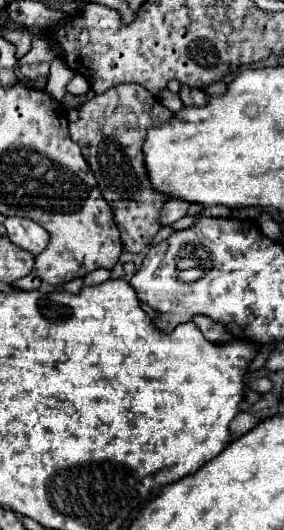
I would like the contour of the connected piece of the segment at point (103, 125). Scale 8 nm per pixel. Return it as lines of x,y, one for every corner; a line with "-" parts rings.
119,84
79,106
79,118
69,124
69,136
81,146
81,152
97,178
97,186
113,212
115,204
121,202
155,204
155,210
161,212
161,206
167,202
167,198
151,190
151,182
143,166
141,146
147,128
165,124
169,118
171,112
159,102
159,98
139,84

